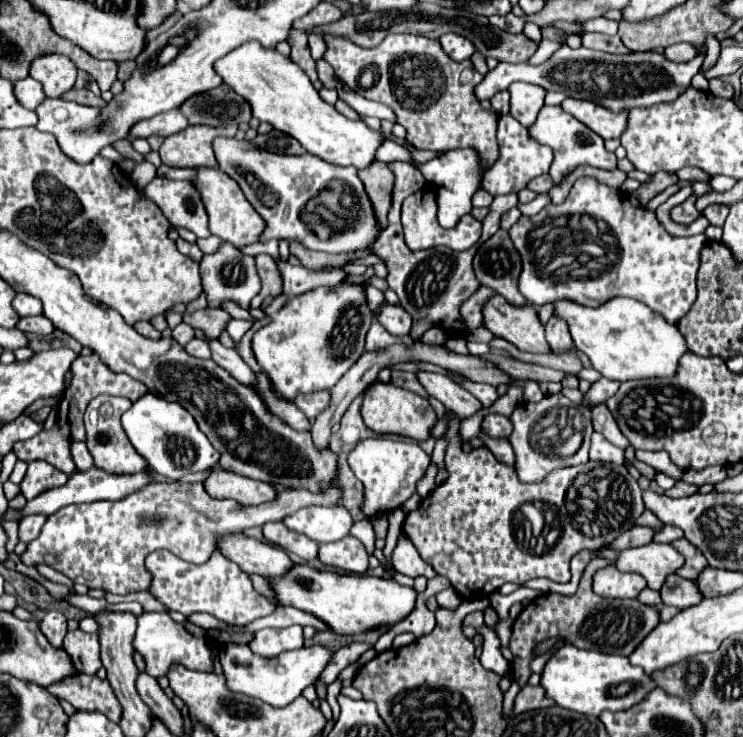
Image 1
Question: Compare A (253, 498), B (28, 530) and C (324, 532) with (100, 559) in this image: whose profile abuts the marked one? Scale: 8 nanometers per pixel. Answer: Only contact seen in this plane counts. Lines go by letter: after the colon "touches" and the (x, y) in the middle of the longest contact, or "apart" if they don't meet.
A: touches (233, 500)
B: touches (40, 531)
C: touches (307, 506)

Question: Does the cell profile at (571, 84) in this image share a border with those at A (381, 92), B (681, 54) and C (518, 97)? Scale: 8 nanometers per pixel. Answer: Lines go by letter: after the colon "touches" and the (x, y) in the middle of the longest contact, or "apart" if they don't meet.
A: touches (474, 90)
B: touches (679, 61)
C: touches (528, 83)

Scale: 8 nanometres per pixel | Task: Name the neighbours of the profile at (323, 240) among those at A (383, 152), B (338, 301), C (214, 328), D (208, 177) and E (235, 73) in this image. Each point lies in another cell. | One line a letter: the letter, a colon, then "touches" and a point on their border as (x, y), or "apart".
A: apart
B: apart
C: apart
D: touches (246, 200)
E: touches (331, 162)

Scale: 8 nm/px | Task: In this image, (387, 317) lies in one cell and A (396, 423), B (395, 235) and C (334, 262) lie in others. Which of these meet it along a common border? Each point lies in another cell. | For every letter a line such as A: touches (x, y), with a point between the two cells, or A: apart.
A: apart
B: touches (410, 316)
C: apart

